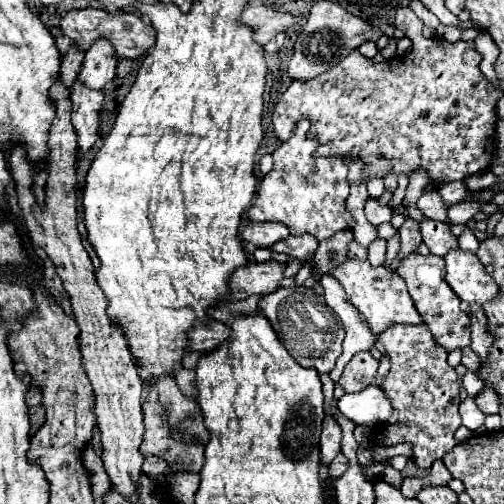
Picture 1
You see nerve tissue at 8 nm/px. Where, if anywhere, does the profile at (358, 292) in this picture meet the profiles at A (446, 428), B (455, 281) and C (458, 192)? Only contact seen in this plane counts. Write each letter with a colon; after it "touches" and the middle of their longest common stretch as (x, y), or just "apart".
A: touches (398, 324)
B: apart
C: apart

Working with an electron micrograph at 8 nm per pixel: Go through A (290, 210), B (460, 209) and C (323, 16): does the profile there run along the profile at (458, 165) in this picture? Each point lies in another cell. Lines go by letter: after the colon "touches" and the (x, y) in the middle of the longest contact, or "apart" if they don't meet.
A: touches (311, 139)
B: apart
C: touches (325, 71)

